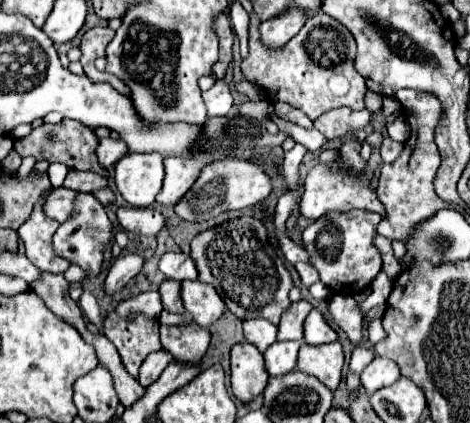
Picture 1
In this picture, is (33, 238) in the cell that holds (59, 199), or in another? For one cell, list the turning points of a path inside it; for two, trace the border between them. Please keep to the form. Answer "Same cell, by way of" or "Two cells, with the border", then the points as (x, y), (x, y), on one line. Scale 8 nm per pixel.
Two cells, with the border (44, 201), (44, 211), (46, 212), (46, 215), (58, 221), (59, 224)

